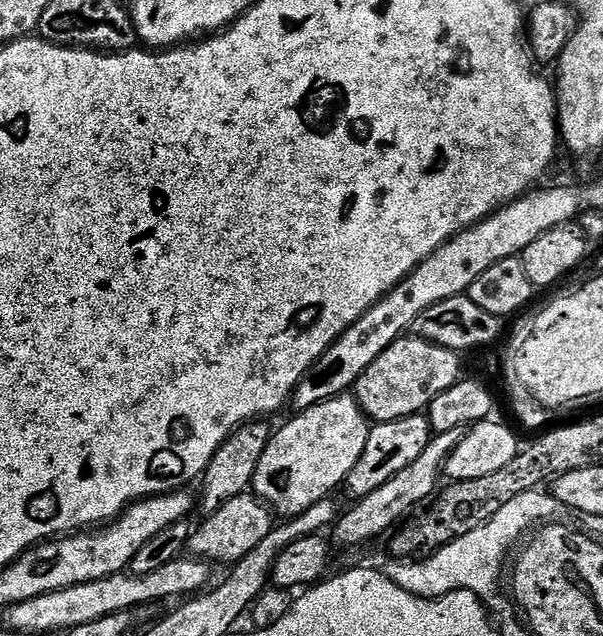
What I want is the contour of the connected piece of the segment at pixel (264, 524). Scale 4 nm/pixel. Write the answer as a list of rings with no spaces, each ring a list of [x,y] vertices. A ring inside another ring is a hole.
[[[252,492],[241,493],[231,503],[219,507],[215,515],[204,518],[201,526],[194,528],[189,534],[188,552],[194,558],[201,558],[210,563],[222,561],[225,567],[234,563],[244,562],[269,537],[273,529],[275,514],[264,501],[258,499]]]

